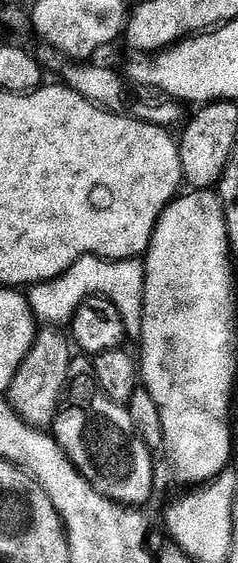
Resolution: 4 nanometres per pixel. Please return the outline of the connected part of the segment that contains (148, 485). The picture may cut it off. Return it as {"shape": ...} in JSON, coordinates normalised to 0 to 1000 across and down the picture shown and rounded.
{"shape":[[[395,694],[315,726],[265,725],[218,757],[218,769],[336,844],[450,888],[508,901],[597,901],[626,886],[647,869],[651,806],[576,769],[534,721],[492,719],[458,712],[441,698]]]}

